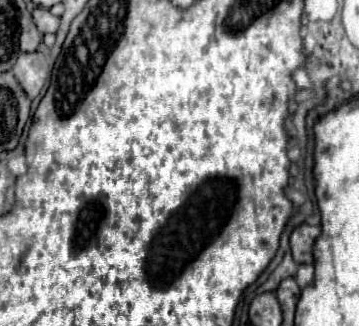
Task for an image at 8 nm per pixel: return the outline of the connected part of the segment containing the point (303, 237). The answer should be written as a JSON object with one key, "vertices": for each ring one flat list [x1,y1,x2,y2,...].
{"vertices":[[300,224,292,234,290,234,290,248,292,248,292,256,296,264,312,264,314,256,312,256,312,244,318,238,320,228,312,226,312,224]]}

